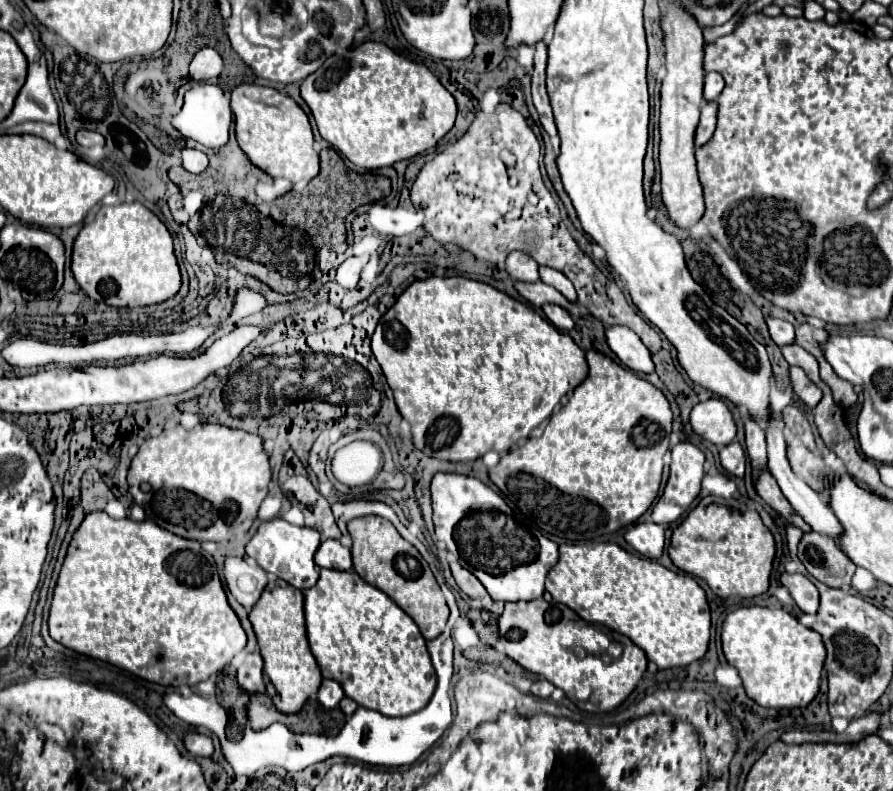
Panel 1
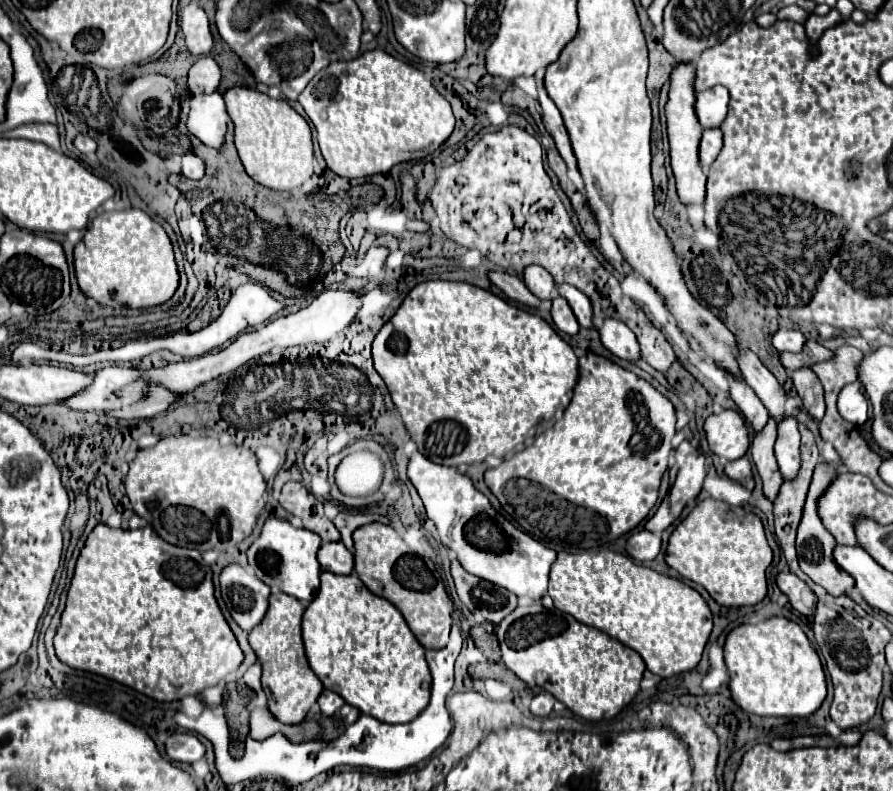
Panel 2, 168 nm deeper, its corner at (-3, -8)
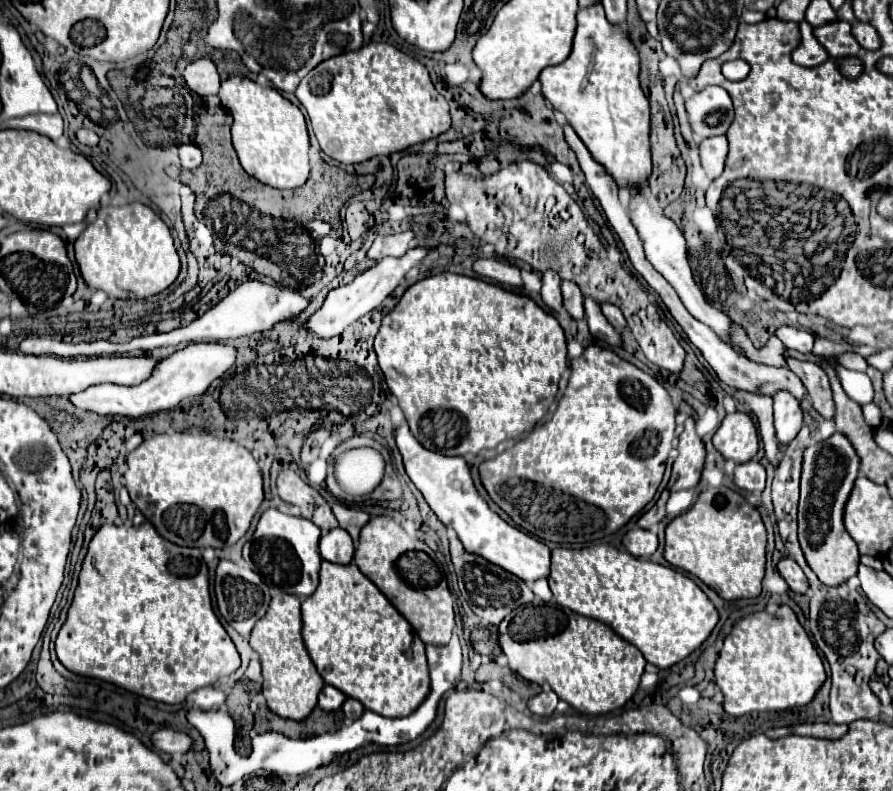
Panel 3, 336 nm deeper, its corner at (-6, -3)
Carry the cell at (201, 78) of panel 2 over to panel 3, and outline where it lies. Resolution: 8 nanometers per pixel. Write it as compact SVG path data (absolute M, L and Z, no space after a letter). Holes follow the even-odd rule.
M198 58L190 62L184 70L184 80L188 88L194 90L198 96L218 94L220 90L220 76L216 64L210 58Z

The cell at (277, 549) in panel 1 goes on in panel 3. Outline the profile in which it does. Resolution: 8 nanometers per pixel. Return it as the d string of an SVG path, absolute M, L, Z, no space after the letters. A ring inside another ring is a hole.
M268 508L260 516L252 540L244 544L244 560L256 574L260 574L266 582L282 588L286 594L308 598L318 586L318 572L322 562L318 540L320 528L310 520L288 516L276 508Z

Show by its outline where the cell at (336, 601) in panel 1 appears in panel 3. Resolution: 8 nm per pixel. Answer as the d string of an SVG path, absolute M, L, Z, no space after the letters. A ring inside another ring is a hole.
M326 560L322 562L320 584L314 594L302 602L302 638L324 682L338 688L346 696L360 700L366 710L372 710L380 716L410 716L430 692L424 642L418 638L408 620L354 564L340 566Z

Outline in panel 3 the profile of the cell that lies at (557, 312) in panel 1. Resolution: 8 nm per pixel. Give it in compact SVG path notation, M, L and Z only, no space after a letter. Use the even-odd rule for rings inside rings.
M562 282L562 304L564 310L574 318L574 320L582 320L584 318L584 310L582 310L582 292L574 282Z

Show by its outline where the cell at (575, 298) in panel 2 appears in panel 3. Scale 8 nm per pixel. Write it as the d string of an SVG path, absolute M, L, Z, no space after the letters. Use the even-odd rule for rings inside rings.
M590 296L584 298L584 310L586 310L586 322L590 328L590 334L598 340L604 340L608 344L620 344L620 334L606 322L606 318L602 316L600 304L596 304Z

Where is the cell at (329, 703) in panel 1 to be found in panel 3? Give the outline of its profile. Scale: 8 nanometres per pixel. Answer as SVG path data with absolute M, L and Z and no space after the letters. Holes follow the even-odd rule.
M324 686L320 692L320 698L318 698L318 706L326 712L334 712L344 704L344 700L346 700L346 696L338 688Z

